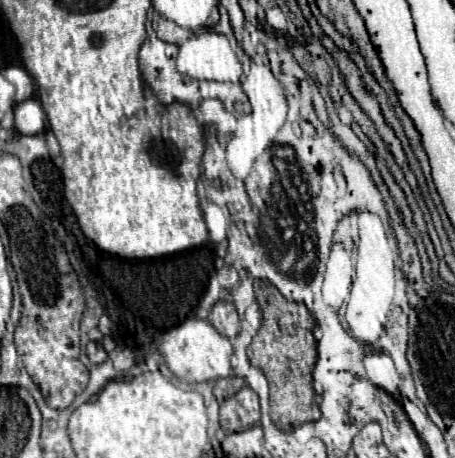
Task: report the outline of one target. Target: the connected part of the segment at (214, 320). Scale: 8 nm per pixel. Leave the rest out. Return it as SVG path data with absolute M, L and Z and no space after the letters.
M218 301L212 307L212 313L208 317L208 321L220 331L224 333L228 339L234 339L240 331L240 317L238 311L234 307L234 303L226 303L226 301Z

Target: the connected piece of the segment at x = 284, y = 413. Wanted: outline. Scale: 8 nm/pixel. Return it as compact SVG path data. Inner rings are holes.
M260 279L254 281L256 299L260 303L262 322L258 333L252 338L252 345L248 351L248 357L252 365L260 367L270 383L270 417L282 431L292 431L302 423L318 421L320 419L320 407L316 405L314 387L312 387L312 369L316 365L316 339L312 335L312 315L300 313L300 307L296 303L288 303L282 293L270 283ZM284 313L294 313L300 321L300 327L294 335L284 335L280 331L280 317Z

